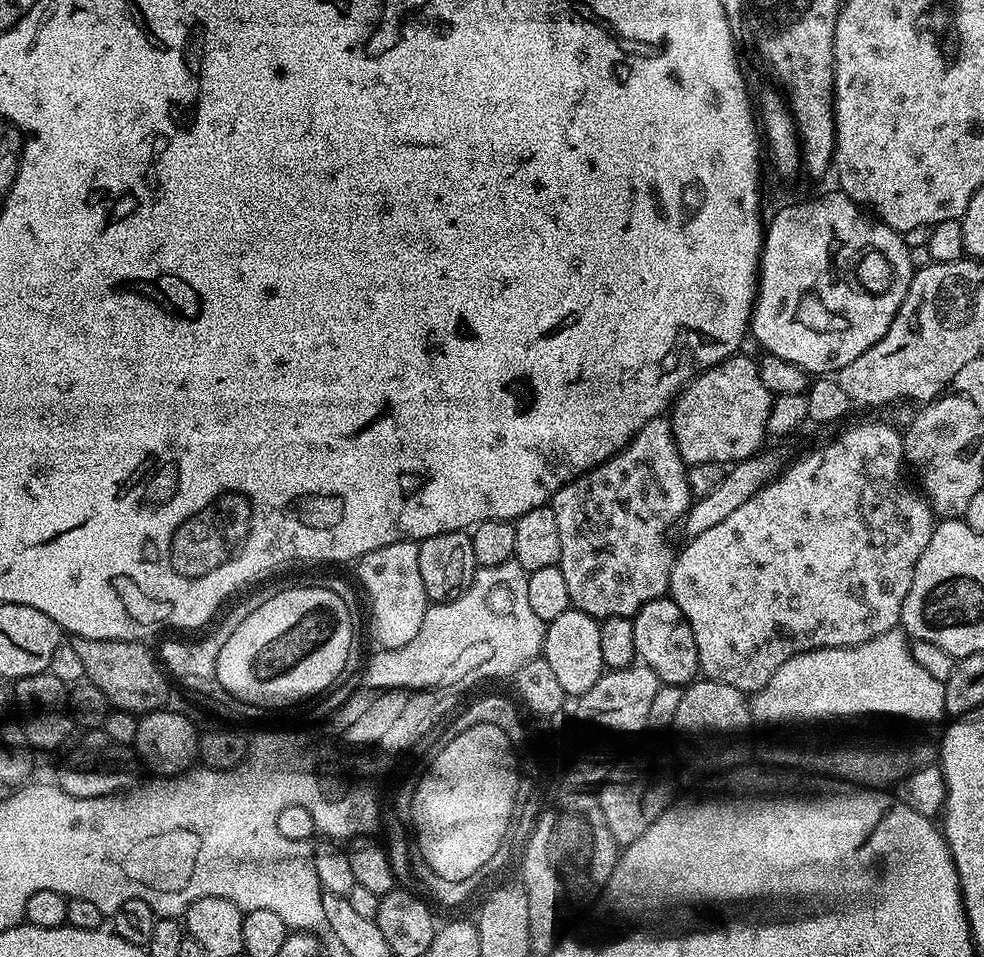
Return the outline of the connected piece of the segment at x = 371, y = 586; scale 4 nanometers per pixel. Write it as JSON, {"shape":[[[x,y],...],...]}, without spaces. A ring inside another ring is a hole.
{"shape":[[[403,540],[370,550],[370,554],[361,556],[355,565],[360,575],[360,584],[368,595],[368,604],[372,607],[372,632],[381,649],[401,648],[418,634],[422,618],[430,603],[426,586],[422,586],[422,574],[418,571],[419,543],[415,540]]]}

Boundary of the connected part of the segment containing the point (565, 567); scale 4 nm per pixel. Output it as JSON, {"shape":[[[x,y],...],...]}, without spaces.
{"shape":[[[663,415],[656,416],[654,419],[645,422],[642,430],[638,430],[638,434],[634,434],[631,442],[609,460],[602,461],[598,466],[591,468],[589,472],[583,472],[581,476],[574,478],[566,486],[559,488],[552,496],[550,507],[554,510],[554,518],[558,518],[558,538],[562,542],[562,554],[560,555],[558,566],[566,578],[566,587],[570,590],[572,608],[575,611],[584,612],[588,616],[593,616],[599,622],[609,620],[615,616],[631,618],[646,602],[656,600],[659,596],[668,596],[668,579],[672,573],[672,564],[676,560],[674,547],[672,548],[671,542],[668,541],[668,527],[671,524],[679,525],[693,503],[694,497],[688,485],[688,468],[683,458],[678,454],[678,446],[674,442],[674,434],[672,433],[671,419],[665,418]]]}

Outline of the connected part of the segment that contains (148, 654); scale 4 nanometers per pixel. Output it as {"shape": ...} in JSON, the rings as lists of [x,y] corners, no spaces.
{"shape":[[[81,636],[71,641],[76,660],[85,672],[87,683],[98,686],[106,694],[109,705],[121,712],[143,714],[157,712],[168,700],[168,684],[165,669],[157,653],[139,640],[95,640]]]}

